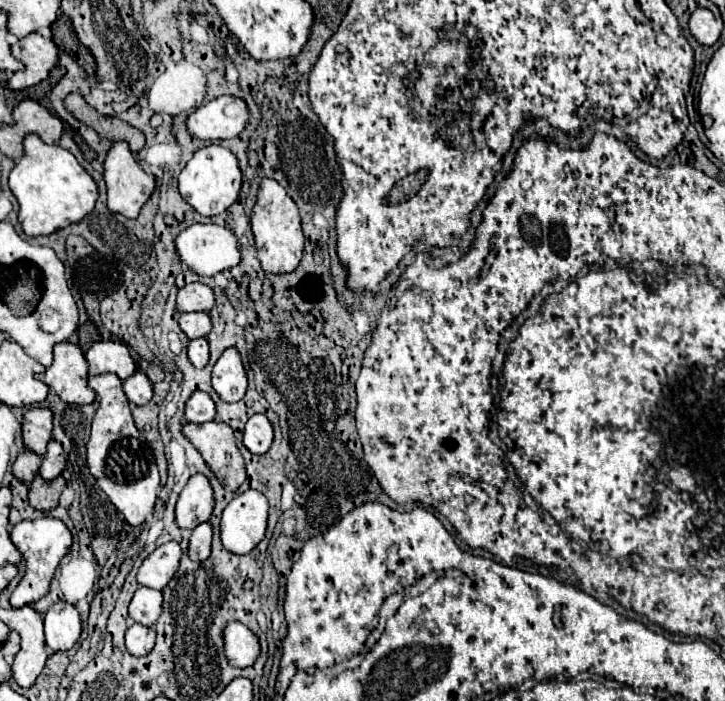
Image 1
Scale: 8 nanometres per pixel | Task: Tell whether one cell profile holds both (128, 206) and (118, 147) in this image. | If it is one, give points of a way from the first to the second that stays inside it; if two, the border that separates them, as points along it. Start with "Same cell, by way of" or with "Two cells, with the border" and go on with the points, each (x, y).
Same cell, by way of (125, 177)

